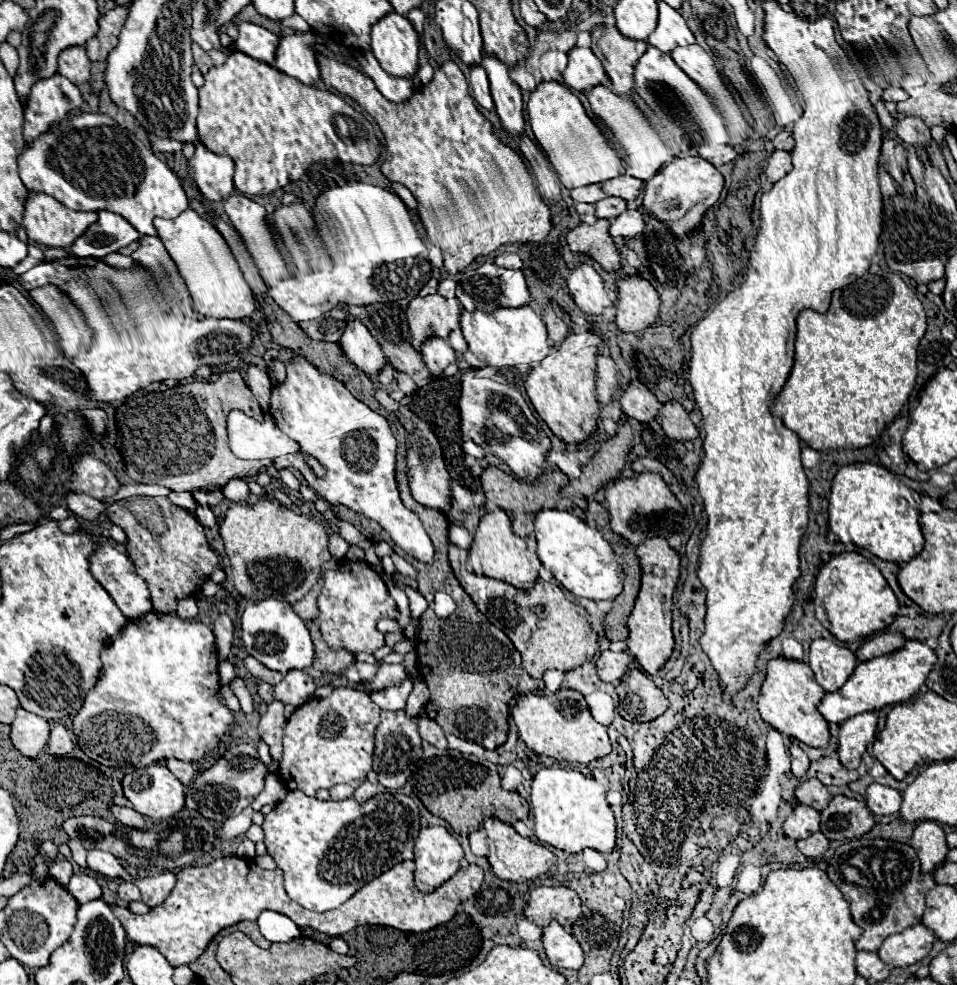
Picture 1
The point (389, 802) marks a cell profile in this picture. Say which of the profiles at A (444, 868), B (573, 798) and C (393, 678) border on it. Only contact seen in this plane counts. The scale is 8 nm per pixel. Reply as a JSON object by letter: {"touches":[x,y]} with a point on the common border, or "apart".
{"A":{"touches":[415,842]},"B":"apart","C":"apart"}

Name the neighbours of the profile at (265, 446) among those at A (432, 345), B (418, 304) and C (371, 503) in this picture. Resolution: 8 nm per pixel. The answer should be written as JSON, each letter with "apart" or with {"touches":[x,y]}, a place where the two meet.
{"A":"apart","B":"apart","C":{"touches":[285,435]}}

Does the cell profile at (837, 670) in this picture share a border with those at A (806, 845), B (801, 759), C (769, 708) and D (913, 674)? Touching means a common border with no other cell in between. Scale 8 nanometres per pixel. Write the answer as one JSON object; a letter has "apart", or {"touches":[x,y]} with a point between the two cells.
{"A":"apart","B":"apart","C":{"touches":[815,676]},"D":{"touches":[846,681]}}

